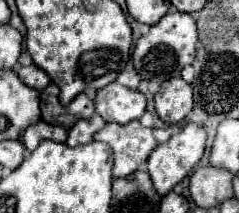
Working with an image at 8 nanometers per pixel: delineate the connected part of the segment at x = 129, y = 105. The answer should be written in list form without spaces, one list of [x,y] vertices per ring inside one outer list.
[[[108,83],[104,89],[96,91],[94,107],[104,121],[130,123],[134,119],[142,119],[146,111],[146,97],[138,89]]]

